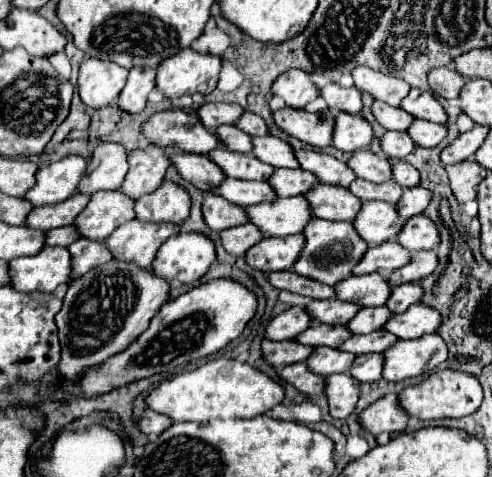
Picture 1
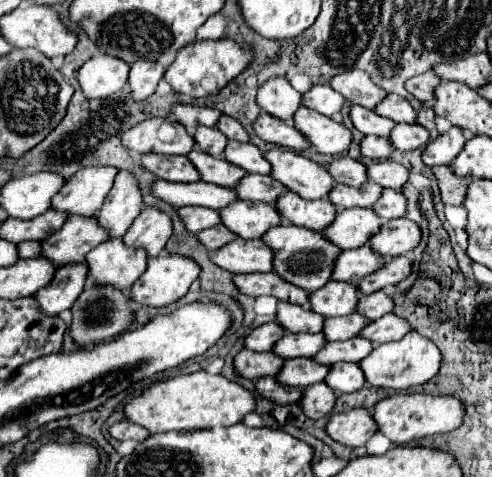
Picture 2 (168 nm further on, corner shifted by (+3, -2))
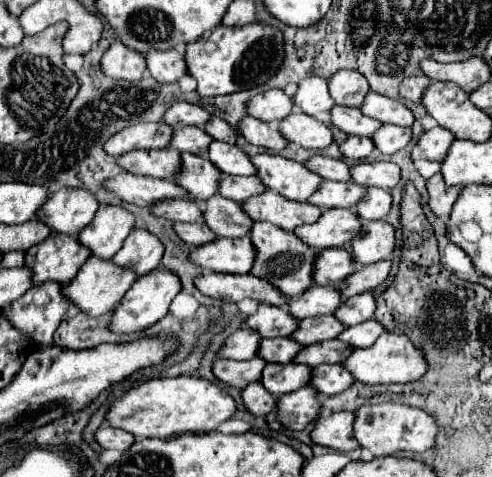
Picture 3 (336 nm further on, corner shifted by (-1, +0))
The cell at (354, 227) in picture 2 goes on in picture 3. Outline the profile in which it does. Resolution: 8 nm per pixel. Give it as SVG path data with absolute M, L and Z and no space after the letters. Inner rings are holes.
M321 210L321 216L313 224L303 224L295 234L317 250L343 248L361 230L361 222L351 210Z

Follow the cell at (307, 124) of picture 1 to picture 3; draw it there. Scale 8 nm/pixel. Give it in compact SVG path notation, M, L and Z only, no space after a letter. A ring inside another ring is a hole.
M245 116L239 126L237 126L239 134L243 134L243 138L253 144L253 146L263 146L267 150L283 150L287 146L287 140L273 128L269 128L265 122L255 120L251 116Z

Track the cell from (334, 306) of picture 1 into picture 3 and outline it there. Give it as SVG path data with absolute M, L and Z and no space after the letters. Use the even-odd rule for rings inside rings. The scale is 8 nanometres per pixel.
M259 304L257 312L247 316L245 326L259 332L261 338L275 338L275 336L289 336L297 328L299 320L295 320L291 314L287 314L281 308Z

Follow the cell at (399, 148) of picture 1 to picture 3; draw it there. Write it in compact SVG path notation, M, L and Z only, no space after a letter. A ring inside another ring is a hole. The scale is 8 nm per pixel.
M347 136L345 142L339 144L339 152L345 158L353 158L353 160L363 160L367 158L371 152L375 150L371 138L359 138L359 136Z

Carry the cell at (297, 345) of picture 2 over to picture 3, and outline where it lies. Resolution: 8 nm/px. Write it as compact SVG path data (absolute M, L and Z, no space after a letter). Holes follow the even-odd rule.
M265 338L259 342L259 358L275 364L289 364L303 346L291 338Z

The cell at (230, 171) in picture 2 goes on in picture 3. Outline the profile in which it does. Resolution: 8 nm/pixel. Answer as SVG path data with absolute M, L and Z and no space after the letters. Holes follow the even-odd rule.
M181 154L181 170L171 178L177 186L187 192L187 200L205 202L219 188L221 172L201 156Z

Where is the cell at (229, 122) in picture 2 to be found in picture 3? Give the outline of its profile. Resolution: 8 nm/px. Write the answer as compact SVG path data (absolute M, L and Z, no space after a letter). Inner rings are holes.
M209 118L205 128L203 128L213 140L221 140L221 142L227 142L227 144L235 144L237 140L237 132L221 118Z

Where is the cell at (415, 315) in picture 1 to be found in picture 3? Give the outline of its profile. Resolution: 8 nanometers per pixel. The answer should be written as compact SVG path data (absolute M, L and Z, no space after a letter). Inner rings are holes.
M367 320L363 324L357 324L357 326L351 326L351 328L345 328L343 334L339 334L339 340L341 342L347 342L349 346L353 348L367 348L371 346L379 334L383 334L383 326L375 320Z

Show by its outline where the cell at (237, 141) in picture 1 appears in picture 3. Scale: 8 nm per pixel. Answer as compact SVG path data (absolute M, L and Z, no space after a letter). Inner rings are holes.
M183 126L173 130L173 138L169 142L169 148L175 148L179 152L191 152L197 156L207 156L207 146L211 144L211 136L195 126Z

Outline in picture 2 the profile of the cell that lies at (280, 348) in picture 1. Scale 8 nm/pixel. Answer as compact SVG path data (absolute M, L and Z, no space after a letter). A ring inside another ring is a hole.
M241 350L235 356L235 368L241 376L251 378L251 380L259 380L263 376L275 376L279 372L279 368L283 368L283 360L285 358L275 356L275 352Z

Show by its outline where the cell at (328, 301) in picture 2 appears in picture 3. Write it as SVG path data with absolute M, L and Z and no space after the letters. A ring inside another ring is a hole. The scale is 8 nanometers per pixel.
M311 286L299 298L291 298L287 302L289 314L297 320L321 314L333 314L335 308L343 302L341 294L333 286Z

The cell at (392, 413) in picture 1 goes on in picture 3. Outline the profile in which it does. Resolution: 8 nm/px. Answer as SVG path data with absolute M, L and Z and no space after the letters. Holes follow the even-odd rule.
M333 412L325 418L321 416L311 432L311 440L339 452L359 448L359 442L353 438L353 412Z

